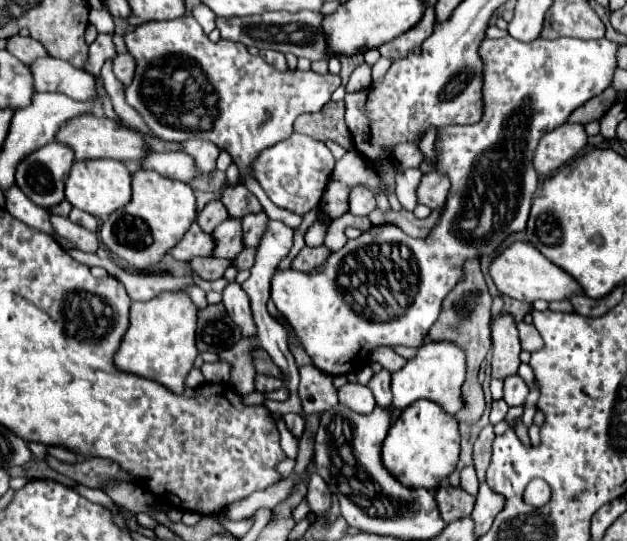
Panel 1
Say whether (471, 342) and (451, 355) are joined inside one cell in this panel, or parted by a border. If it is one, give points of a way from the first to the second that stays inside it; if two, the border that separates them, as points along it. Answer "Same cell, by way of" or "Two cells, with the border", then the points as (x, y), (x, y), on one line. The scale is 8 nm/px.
Two cells, with the border (427, 339), (431, 341), (447, 340), (448, 342), (455, 342), (465, 350), (467, 376), (466, 383), (462, 388), (464, 409), (455, 416)

